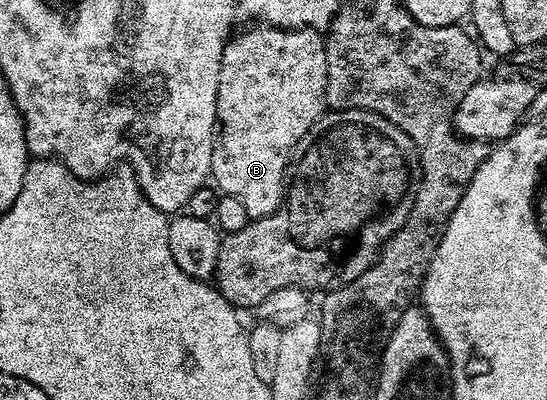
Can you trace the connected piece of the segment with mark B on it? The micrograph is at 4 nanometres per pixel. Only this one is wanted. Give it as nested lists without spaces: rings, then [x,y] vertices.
[[[252,25],[249,31],[244,31],[240,36],[229,38],[228,44],[224,46],[220,72],[218,73],[218,105],[216,106],[216,138],[212,148],[212,173],[211,182],[217,183],[223,194],[230,197],[238,197],[242,206],[246,209],[249,220],[261,219],[267,215],[273,215],[280,210],[280,205],[286,190],[286,172],[290,166],[290,156],[295,151],[298,141],[306,137],[306,133],[319,121],[321,115],[325,114],[326,104],[324,94],[326,93],[326,49],[324,48],[325,36],[321,32],[312,30],[311,27],[298,27],[289,29],[286,27],[273,27],[271,25]]]

